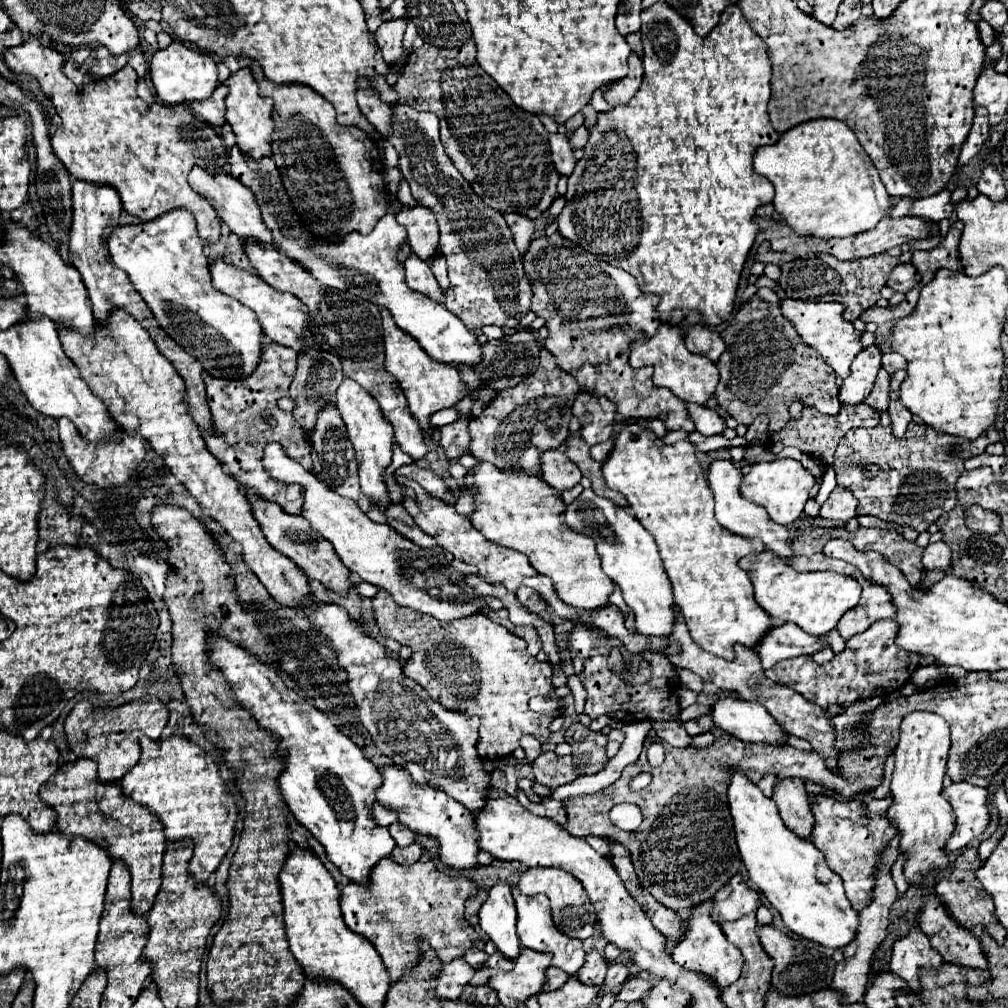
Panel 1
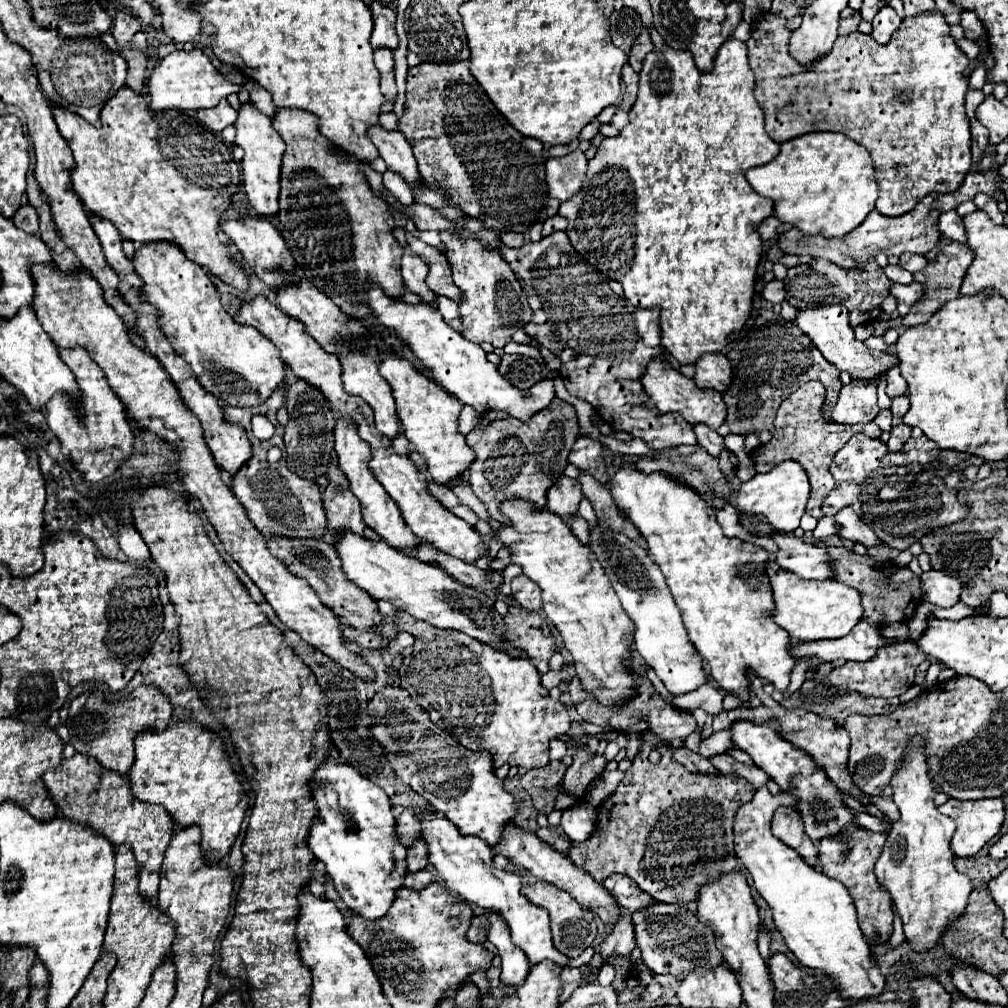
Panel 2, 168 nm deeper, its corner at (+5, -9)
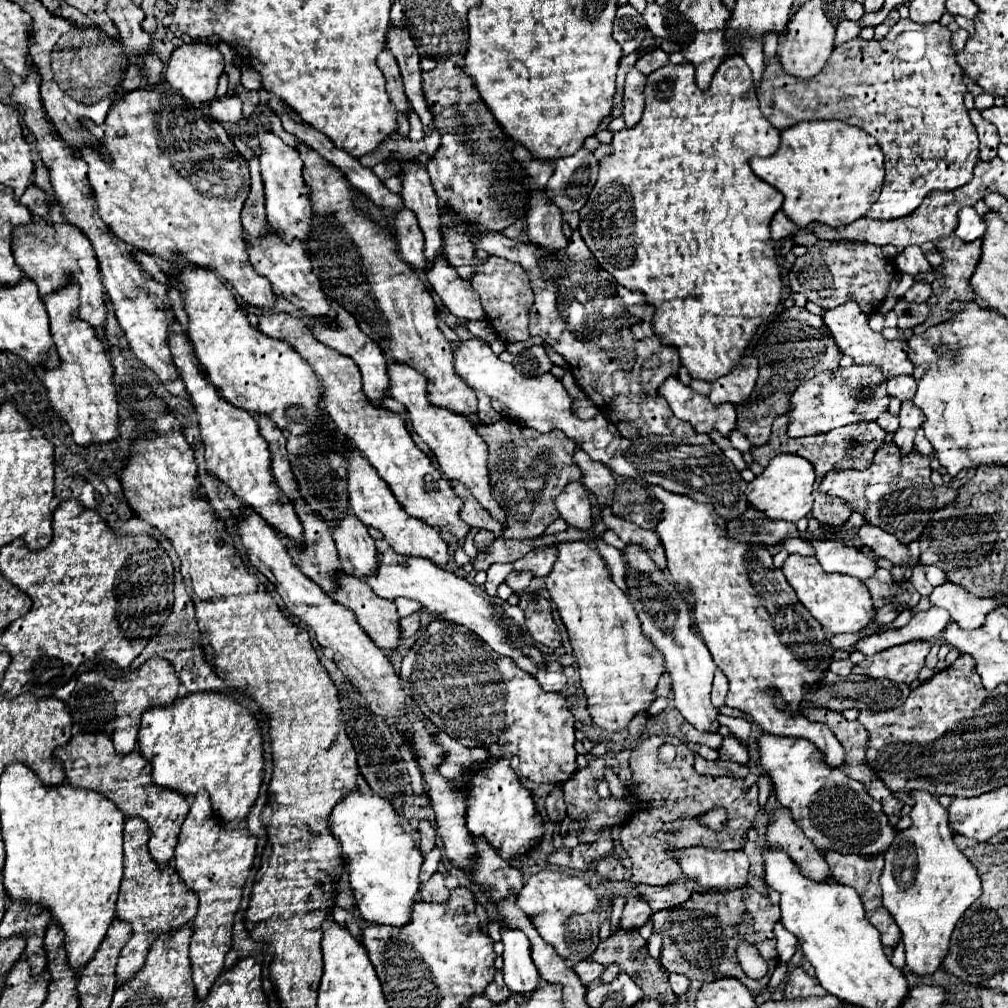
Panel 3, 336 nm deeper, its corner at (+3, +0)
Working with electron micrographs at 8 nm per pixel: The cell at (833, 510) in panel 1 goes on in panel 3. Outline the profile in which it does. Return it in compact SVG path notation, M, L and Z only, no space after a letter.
M864 523L858 531L858 537L864 541L864 545L868 545L878 557L884 557L888 561L892 561L894 565L900 567L916 567L920 561L914 559L908 551L906 545L902 545L894 535L872 527L870 523Z

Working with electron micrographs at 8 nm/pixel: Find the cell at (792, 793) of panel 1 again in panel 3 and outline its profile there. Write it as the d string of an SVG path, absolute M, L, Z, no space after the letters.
M780 807L770 815L766 841L768 847L786 851L804 877L818 883L832 879L824 855L820 855L814 843L800 831L800 827L796 827L790 811L784 811Z

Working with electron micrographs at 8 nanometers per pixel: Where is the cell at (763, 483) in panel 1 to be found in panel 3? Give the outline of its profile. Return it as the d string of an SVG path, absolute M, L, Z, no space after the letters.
M776 455L772 463L764 469L760 477L756 477L746 487L746 497L752 507L762 511L768 519L784 519L796 523L798 519L806 517L812 511L814 497L812 497L812 485L814 485L814 467L810 461L806 461L800 455Z

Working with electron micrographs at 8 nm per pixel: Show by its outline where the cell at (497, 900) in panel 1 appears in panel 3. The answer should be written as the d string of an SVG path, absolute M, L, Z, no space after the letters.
M502 929L504 981L512 993L528 995L540 985L540 975L530 957L530 943L522 931Z

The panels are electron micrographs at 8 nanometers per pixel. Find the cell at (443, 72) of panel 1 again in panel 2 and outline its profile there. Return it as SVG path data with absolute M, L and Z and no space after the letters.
M458 60L458 62L444 62L444 64L432 64L432 62L420 62L418 66L408 70L408 90L406 90L406 104L404 104L404 114L398 118L398 130L402 134L406 134L408 142L412 144L414 156L418 160L418 168L420 168L420 176L426 184L430 186L440 186L444 188L450 196L454 196L454 202L458 202L458 206L472 218L482 220L482 224L488 224L490 228L498 230L498 232L522 232L528 234L530 228L534 226L534 222L538 222L542 218L542 212L546 208L546 200L548 200L548 188L546 188L546 172L544 172L544 146L540 140L536 138L528 138L524 134L520 134L498 110L494 104L490 104L490 98L486 96L486 92L480 88L480 84L474 80L474 76L468 70L468 60Z

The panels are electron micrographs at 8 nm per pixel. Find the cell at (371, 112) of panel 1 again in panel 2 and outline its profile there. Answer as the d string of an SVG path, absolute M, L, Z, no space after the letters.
M376 124L368 128L368 138L378 148L380 158L384 158L388 170L398 172L412 186L420 184L420 174L410 142L400 130L384 130L380 124Z

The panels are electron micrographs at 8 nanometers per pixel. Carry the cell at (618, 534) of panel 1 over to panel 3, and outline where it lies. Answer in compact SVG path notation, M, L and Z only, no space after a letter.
M628 545L624 551L626 567L628 567L628 597L634 605L638 619L642 623L642 633L662 651L666 659L666 671L672 677L674 683L674 707L682 713L682 717L696 727L698 731L706 733L718 733L720 721L718 711L714 709L710 701L710 689L712 689L712 677L716 671L716 665L704 647L702 639L694 633L690 627L690 609L684 603L682 595L674 589L674 583L666 579L664 571L656 571L656 565L648 557L646 551L642 551L636 545Z

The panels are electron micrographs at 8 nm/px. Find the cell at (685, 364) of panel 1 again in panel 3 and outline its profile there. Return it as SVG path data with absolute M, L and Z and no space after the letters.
M676 377L666 379L660 385L660 397L668 401L678 419L692 423L696 433L712 433L716 429L728 437L736 429L734 407L728 407L728 403L724 403L724 407L712 407L708 397L682 385Z

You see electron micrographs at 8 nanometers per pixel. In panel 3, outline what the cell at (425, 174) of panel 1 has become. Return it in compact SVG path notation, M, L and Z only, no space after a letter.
M488 257L484 265L476 267L476 275L472 277L472 287L478 291L482 307L488 315L490 325L496 329L498 337L506 343L526 341L530 337L528 331L528 313L534 305L534 293L530 289L530 279L526 271L518 263L510 263L502 257Z

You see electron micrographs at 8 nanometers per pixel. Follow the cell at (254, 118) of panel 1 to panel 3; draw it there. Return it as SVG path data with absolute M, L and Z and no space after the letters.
M258 125L258 135L262 153L260 153L260 167L262 167L262 179L266 187L266 215L268 223L272 229L284 239L284 243L292 243L294 239L298 241L308 241L310 237L310 225L312 225L312 203L310 203L310 189L304 183L302 177L302 159L296 149L288 147L280 137L274 133L266 133L264 127Z

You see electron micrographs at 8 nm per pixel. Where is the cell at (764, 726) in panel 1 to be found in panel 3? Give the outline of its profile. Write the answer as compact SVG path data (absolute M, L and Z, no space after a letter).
M762 735L758 739L758 747L762 769L774 783L778 803L792 811L792 819L820 853L836 851L876 857L888 851L894 841L896 827L884 815L882 805L864 791L860 781L850 779L842 769L828 767L816 747L804 739Z

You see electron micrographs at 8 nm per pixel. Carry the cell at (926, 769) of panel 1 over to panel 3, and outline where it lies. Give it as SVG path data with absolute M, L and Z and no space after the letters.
M912 791L912 795L916 801L910 811L912 827L898 831L892 847L884 855L886 867L880 875L880 887L884 891L882 905L902 931L906 967L910 973L924 977L940 969L956 921L980 897L980 877L954 843L948 827L948 811L936 797L924 791Z

